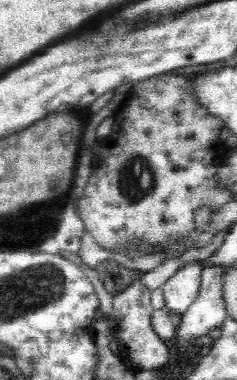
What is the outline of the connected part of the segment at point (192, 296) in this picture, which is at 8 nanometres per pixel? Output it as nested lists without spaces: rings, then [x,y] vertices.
[[[190,262],[162,285],[165,309],[176,320],[196,300],[201,285],[201,272],[199,262]]]

